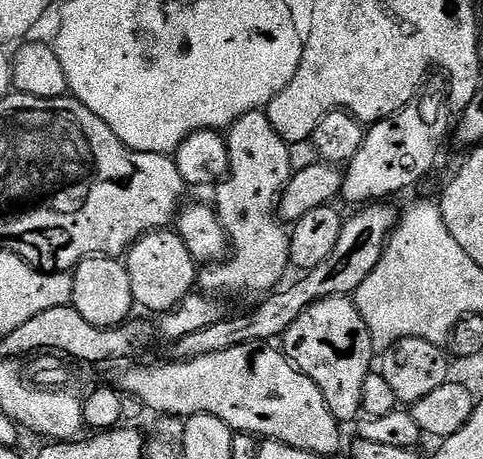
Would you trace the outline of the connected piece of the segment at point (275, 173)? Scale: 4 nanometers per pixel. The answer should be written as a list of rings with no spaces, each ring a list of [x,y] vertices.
[[[264,110],[252,111],[228,128],[229,141],[229,175],[221,180],[216,188],[219,211],[228,217],[236,211],[245,215],[274,214],[281,198],[281,192],[293,177],[294,154],[290,144],[275,133],[275,125],[271,125],[268,114]]]

